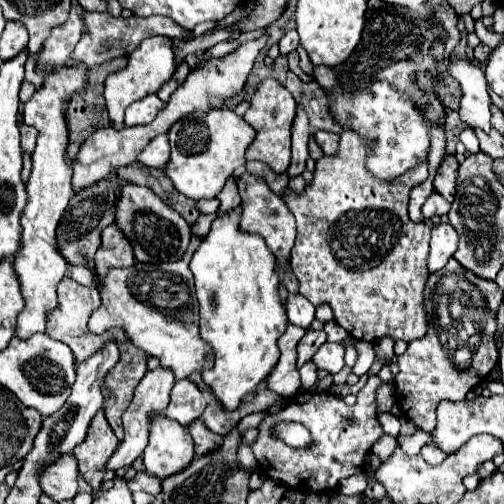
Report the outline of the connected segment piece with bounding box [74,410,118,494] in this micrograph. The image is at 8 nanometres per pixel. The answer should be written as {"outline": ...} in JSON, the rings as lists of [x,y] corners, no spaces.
{"outline":[[[98,410],[98,416],[94,416],[94,420],[90,422],[90,432],[86,440],[74,450],[80,476],[92,486],[94,494],[100,490],[106,462],[114,454],[116,446],[118,446],[118,438],[114,436],[114,432],[110,432],[104,412]]]}

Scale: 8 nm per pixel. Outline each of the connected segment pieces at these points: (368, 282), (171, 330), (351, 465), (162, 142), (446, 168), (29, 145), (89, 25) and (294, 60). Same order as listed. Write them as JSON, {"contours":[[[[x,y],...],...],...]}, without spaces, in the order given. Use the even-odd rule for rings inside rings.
{"contours":[[[[342,132],[338,156],[322,156],[316,162],[314,182],[306,186],[304,194],[286,192],[284,202],[296,218],[298,234],[292,250],[292,272],[300,282],[300,292],[314,306],[330,304],[334,308],[334,320],[350,332],[356,340],[376,342],[384,336],[392,340],[412,342],[422,338],[428,330],[424,308],[426,286],[426,252],[430,240],[430,228],[416,224],[408,218],[410,190],[428,178],[428,164],[420,164],[414,172],[400,176],[400,182],[378,184],[374,176],[366,176],[366,152],[354,132]]],[[[192,234],[188,250],[172,264],[136,262],[130,268],[110,268],[104,276],[98,276],[94,268],[102,306],[88,322],[90,332],[102,334],[108,328],[122,328],[136,348],[158,358],[160,366],[170,368],[176,380],[182,380],[188,372],[208,368],[212,364],[212,356],[208,344],[198,334],[198,302],[194,300],[194,278],[188,268],[192,252],[200,242],[202,238]]],[[[370,376],[366,386],[358,392],[354,406],[346,406],[346,402],[332,392],[302,392],[292,396],[282,410],[268,414],[258,426],[258,438],[250,444],[264,474],[292,490],[330,492],[338,488],[342,478],[364,472],[368,450],[384,434],[376,416],[376,390],[380,382],[382,380],[378,376]],[[282,420],[306,426],[310,430],[312,444],[306,448],[292,448],[274,440],[270,436],[270,428]]],[[[160,134],[156,136],[140,154],[138,154],[138,162],[142,162],[148,168],[156,168],[156,170],[164,170],[166,164],[170,160],[170,146],[168,146],[168,134]]],[[[446,156],[442,160],[442,166],[438,168],[438,176],[434,180],[434,188],[438,194],[442,194],[448,202],[454,200],[454,186],[458,178],[458,160],[454,156]]],[[[22,122],[18,128],[22,130],[22,140],[20,140],[20,144],[22,144],[22,152],[24,152],[24,154],[32,154],[32,152],[34,152],[34,146],[36,146],[38,130],[32,128],[32,126],[26,126],[24,122]]],[[[84,12],[82,16],[84,20],[84,26],[86,26],[86,32],[82,34],[80,42],[76,44],[70,60],[66,62],[68,66],[72,62],[82,62],[86,64],[88,68],[96,66],[96,64],[102,64],[102,62],[108,62],[112,58],[118,58],[118,56],[128,56],[144,38],[148,36],[156,36],[156,34],[162,34],[162,36],[168,36],[168,38],[180,38],[180,40],[186,40],[190,38],[190,32],[188,30],[182,30],[178,28],[178,24],[174,24],[170,18],[166,16],[150,16],[150,18],[140,18],[140,16],[132,16],[132,18],[114,18],[110,16],[110,12]]],[[[296,50],[288,54],[288,66],[290,66],[290,70],[292,70],[300,80],[304,80],[304,82],[310,82],[310,80],[312,80],[308,74],[304,74],[304,72],[300,70],[300,66],[298,66],[298,52],[296,52]]]]}

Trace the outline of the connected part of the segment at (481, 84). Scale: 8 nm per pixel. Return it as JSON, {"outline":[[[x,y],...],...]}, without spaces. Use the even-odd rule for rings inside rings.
{"outline":[[[452,60],[446,68],[448,76],[452,76],[462,90],[462,100],[460,100],[460,120],[462,124],[470,128],[482,128],[484,132],[490,132],[492,124],[492,100],[488,94],[488,84],[482,72],[482,66],[474,60]]]}

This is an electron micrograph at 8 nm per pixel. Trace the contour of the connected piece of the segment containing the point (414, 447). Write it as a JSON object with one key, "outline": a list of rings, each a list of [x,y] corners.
{"outline":[[[416,430],[412,436],[398,436],[398,446],[412,454],[418,454],[422,446],[432,444],[432,442],[434,442],[432,432],[424,432],[424,430]]]}

